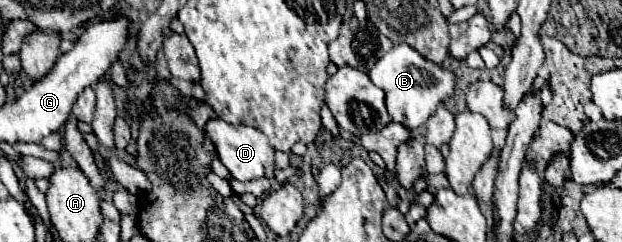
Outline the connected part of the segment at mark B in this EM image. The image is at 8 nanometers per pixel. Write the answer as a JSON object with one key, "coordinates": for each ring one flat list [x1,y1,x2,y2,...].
{"coordinates":[[406,43,394,45,386,55,382,55,382,59,378,59,378,63,370,69,368,75,372,83,386,93,386,109,392,121,408,129,422,127,436,111,438,103,444,103,454,89,454,75,450,71,426,61]]}

